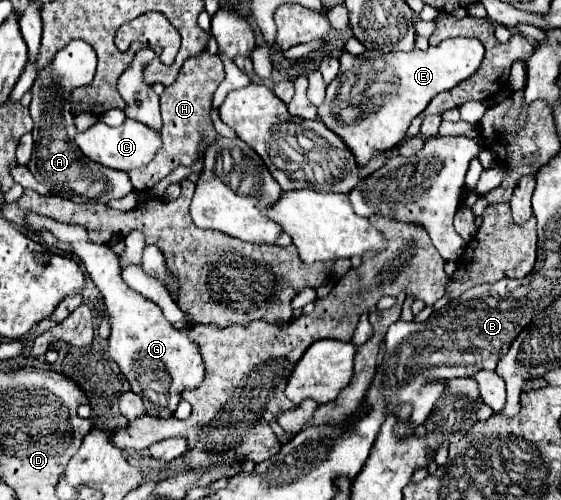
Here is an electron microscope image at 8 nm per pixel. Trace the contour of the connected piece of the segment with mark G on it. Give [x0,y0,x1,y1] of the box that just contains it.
[29,215,203,419]

